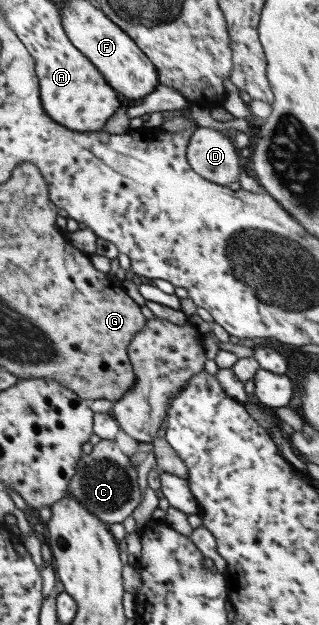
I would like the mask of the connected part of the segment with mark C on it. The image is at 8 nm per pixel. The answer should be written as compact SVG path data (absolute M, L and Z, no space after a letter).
M103 439L92 445L90 453L83 452L80 455L64 496L73 496L77 503L81 503L81 507L106 525L123 522L132 515L142 499L137 488L136 468L119 451L113 440Z

